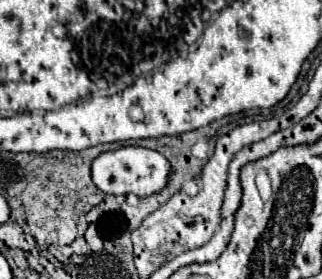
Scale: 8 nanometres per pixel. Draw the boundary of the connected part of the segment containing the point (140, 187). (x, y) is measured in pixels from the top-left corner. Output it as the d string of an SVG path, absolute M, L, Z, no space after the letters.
M134 145L100 153L100 157L96 157L92 161L94 185L100 191L110 193L110 195L134 193L138 197L148 197L152 193L158 193L166 185L168 173L170 173L170 163L166 161L166 157L162 153L146 149L146 147L134 147Z

